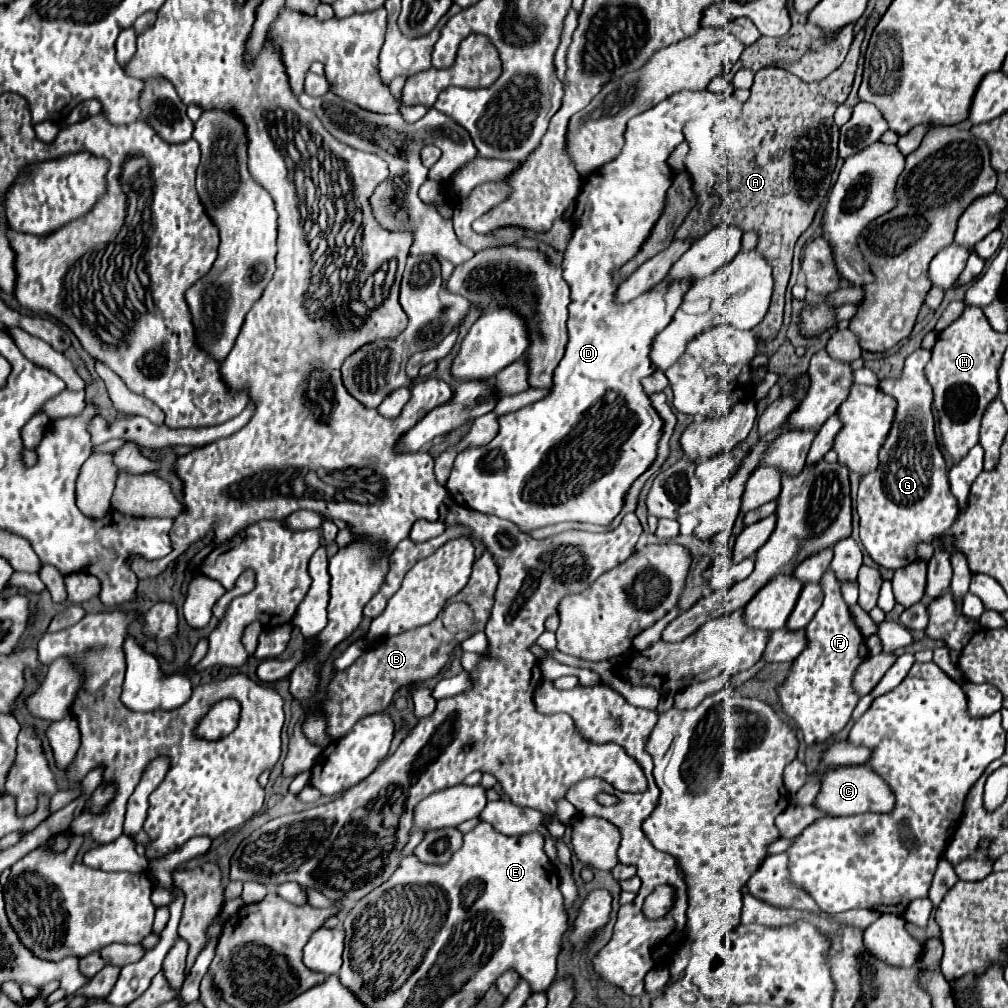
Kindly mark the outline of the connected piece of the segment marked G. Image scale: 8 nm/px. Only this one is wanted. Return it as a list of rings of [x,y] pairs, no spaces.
[[[918,348],[906,358],[904,374],[900,378],[886,378],[879,382],[882,392],[896,398],[896,420],[892,432],[888,434],[888,442],[884,450],[880,450],[880,466],[876,472],[862,476],[860,490],[858,490],[858,516],[860,516],[860,540],[872,560],[884,568],[898,570],[916,560],[914,544],[918,540],[932,542],[936,536],[942,536],[954,522],[958,514],[956,498],[950,494],[948,474],[944,456],[936,444],[934,434],[934,416],[932,416],[932,388],[924,380],[924,366],[930,360],[930,350]]]

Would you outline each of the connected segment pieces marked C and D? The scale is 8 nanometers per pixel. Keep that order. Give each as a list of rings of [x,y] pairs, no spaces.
[[[842,766],[818,772],[820,792],[814,798],[814,806],[826,814],[862,814],[862,812],[888,812],[894,806],[894,796],[884,786],[882,778],[874,776],[872,770],[864,766]]]
[[[678,92],[668,100],[662,100],[654,108],[634,116],[626,128],[626,144],[622,154],[592,172],[578,194],[574,204],[574,232],[564,252],[564,280],[572,292],[570,318],[568,318],[568,344],[566,354],[556,368],[556,384],[550,394],[534,404],[528,404],[516,412],[498,416],[498,434],[482,448],[462,450],[450,472],[446,488],[456,504],[494,514],[498,518],[514,522],[522,532],[558,524],[558,522],[592,522],[610,524],[624,504],[628,486],[652,464],[656,458],[656,442],[662,432],[662,420],[652,408],[640,380],[656,370],[648,352],[656,334],[660,334],[672,320],[688,282],[674,282],[652,288],[648,294],[618,306],[614,304],[614,292],[618,288],[614,270],[626,264],[648,238],[656,224],[660,210],[664,210],[666,190],[672,184],[672,170],[666,160],[670,152],[684,142],[684,126],[712,106],[712,94],[704,92]]]

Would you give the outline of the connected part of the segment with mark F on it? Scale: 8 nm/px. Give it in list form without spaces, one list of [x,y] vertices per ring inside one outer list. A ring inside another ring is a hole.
[[[826,570],[820,580],[824,600],[812,622],[804,628],[806,648],[792,662],[788,678],[776,688],[780,704],[786,716],[790,716],[804,734],[806,746],[826,742],[834,738],[850,720],[850,714],[858,702],[852,690],[852,674],[856,666],[868,656],[864,636],[854,624],[854,618],[840,596],[840,584],[832,570]]]

